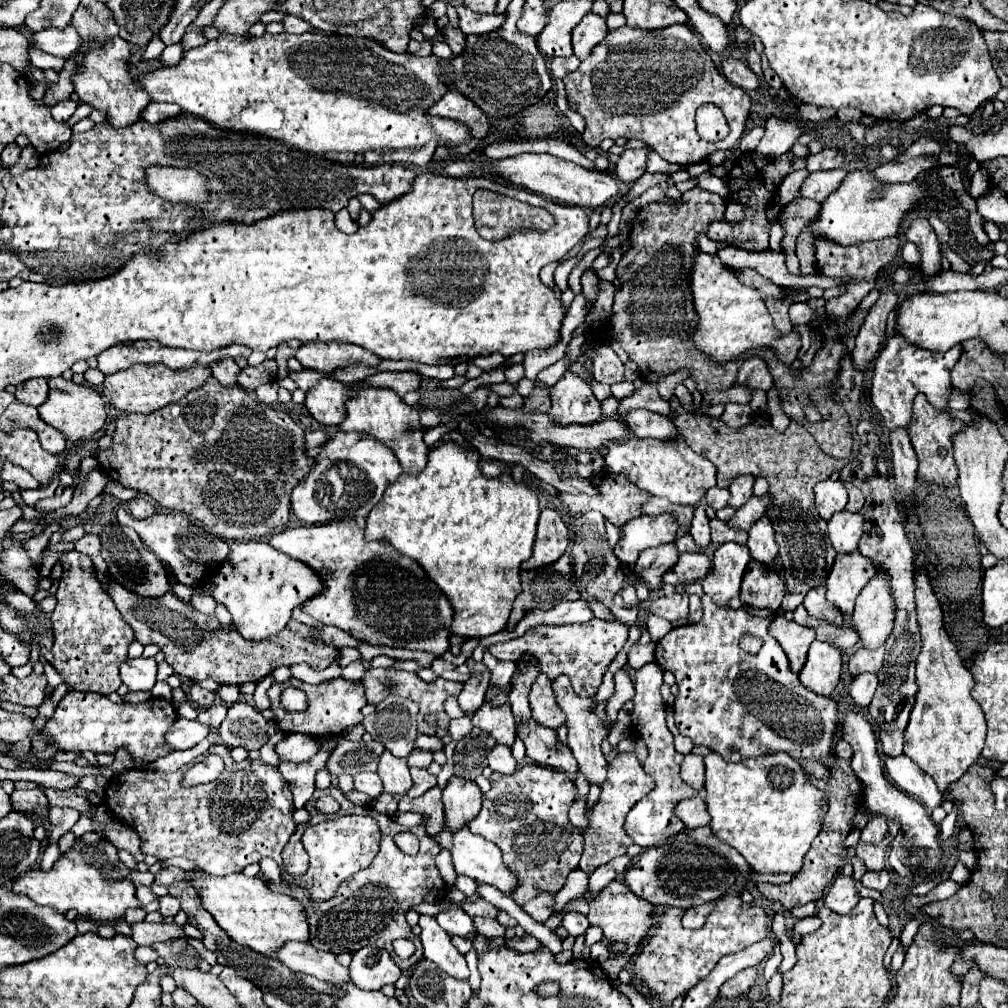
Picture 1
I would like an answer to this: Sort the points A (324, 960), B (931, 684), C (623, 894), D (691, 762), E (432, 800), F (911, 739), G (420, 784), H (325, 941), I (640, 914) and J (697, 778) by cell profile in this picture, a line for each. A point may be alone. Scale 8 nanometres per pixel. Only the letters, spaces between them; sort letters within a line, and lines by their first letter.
A
B F
C I
D J
E
G
H

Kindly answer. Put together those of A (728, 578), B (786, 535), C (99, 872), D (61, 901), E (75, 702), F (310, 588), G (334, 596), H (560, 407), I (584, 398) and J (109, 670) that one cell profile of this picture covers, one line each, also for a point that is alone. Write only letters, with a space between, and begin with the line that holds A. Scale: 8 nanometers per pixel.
A
B
C D
E
F
G
H I
J

